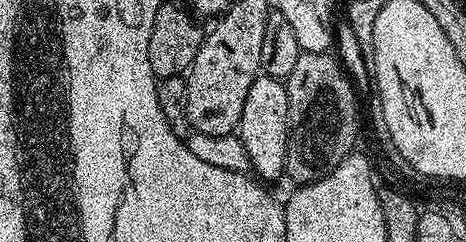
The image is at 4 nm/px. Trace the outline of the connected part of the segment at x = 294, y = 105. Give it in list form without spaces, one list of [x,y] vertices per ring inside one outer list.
[[[300,51],[297,63],[293,66],[293,74],[289,74],[286,78],[287,85],[287,167],[285,169],[286,179],[292,180],[292,185],[302,186],[304,184],[312,184],[321,178],[325,178],[333,171],[336,166],[356,151],[355,139],[359,136],[359,100],[355,97],[355,88],[351,85],[351,80],[347,77],[347,72],[331,57],[330,51],[325,52],[305,52]]]

